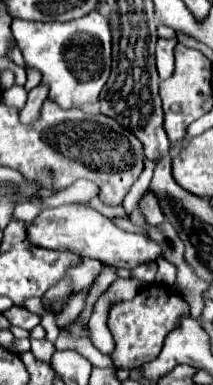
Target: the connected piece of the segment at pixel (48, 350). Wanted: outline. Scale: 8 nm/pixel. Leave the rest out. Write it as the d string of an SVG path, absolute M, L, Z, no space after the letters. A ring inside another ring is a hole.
M30 339L31 351L36 358L42 362L50 363L53 353L55 352L54 344L46 339Z

